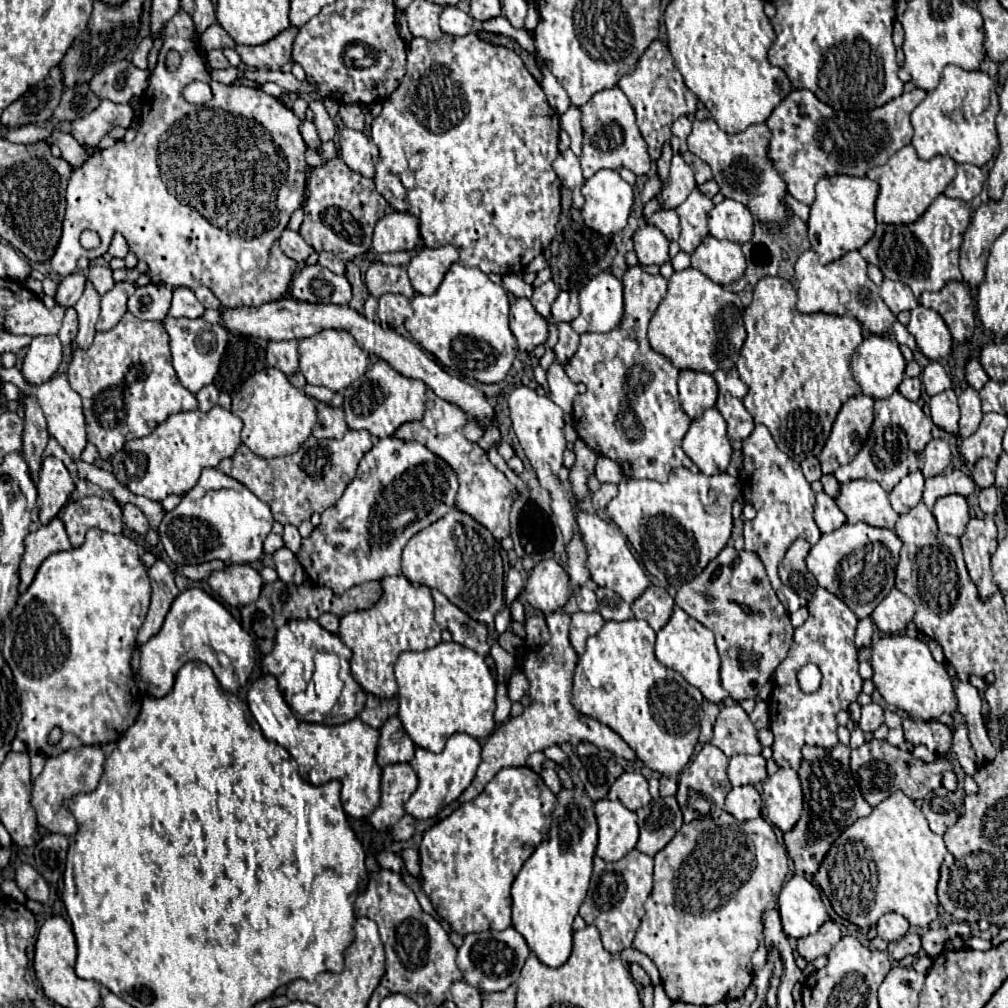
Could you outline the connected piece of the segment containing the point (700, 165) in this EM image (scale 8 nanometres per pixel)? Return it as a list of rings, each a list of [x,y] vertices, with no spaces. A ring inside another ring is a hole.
[[[686,151],[681,155],[683,159],[693,167],[695,180],[698,185],[713,180],[711,168],[700,158],[691,154],[689,151]]]

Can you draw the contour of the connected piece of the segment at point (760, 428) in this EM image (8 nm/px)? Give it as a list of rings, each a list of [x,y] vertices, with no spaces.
[[[755,424],[751,436],[743,440],[743,470],[739,474],[739,480],[741,480],[743,500],[757,510],[757,516],[745,522],[745,550],[759,554],[779,600],[789,612],[795,612],[807,602],[779,580],[777,566],[785,556],[785,552],[789,550],[789,546],[798,538],[807,540],[811,545],[819,542],[821,530],[813,520],[815,492],[805,480],[799,462],[791,460],[785,452],[781,452],[775,446],[771,432],[763,424]]]

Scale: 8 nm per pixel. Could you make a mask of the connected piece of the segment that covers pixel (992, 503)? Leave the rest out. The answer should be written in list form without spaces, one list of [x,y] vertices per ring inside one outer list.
[[[995,486],[981,490],[981,494],[979,494],[979,506],[981,506],[981,510],[985,514],[993,514],[995,508],[997,508],[997,504],[999,502],[997,502],[997,488]]]

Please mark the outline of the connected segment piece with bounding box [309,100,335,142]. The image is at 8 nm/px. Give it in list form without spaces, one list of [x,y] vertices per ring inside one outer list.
[[[313,100],[313,102],[309,102],[309,108],[311,108],[313,114],[315,114],[315,126],[317,126],[319,138],[321,138],[323,142],[331,140],[331,138],[335,136],[335,124],[333,124],[333,120],[329,118],[329,114],[327,114],[323,102],[321,102],[321,100]]]

